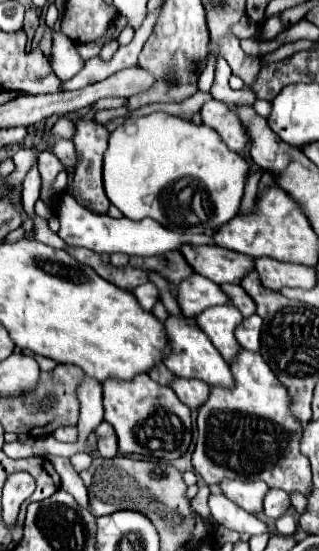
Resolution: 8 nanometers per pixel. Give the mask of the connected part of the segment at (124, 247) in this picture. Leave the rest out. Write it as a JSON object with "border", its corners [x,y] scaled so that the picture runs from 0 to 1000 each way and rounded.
{"border":[[[191,350],[191,361],[179,365],[179,383],[191,387],[191,423],[185,430],[223,445],[223,448],[266,448],[285,452],[298,459],[392,459],[392,463],[505,463],[542,452],[561,452],[561,445],[574,441],[618,441],[618,445],[643,445],[643,441],[668,441],[661,430],[649,426],[605,426],[605,430],[580,430],[561,423],[542,423],[536,416],[505,412],[492,401],[480,397],[442,397],[442,401],[411,401],[398,394],[379,397],[354,397],[342,390],[310,390],[310,387],[285,387],[266,376],[254,376],[223,350]]]}

